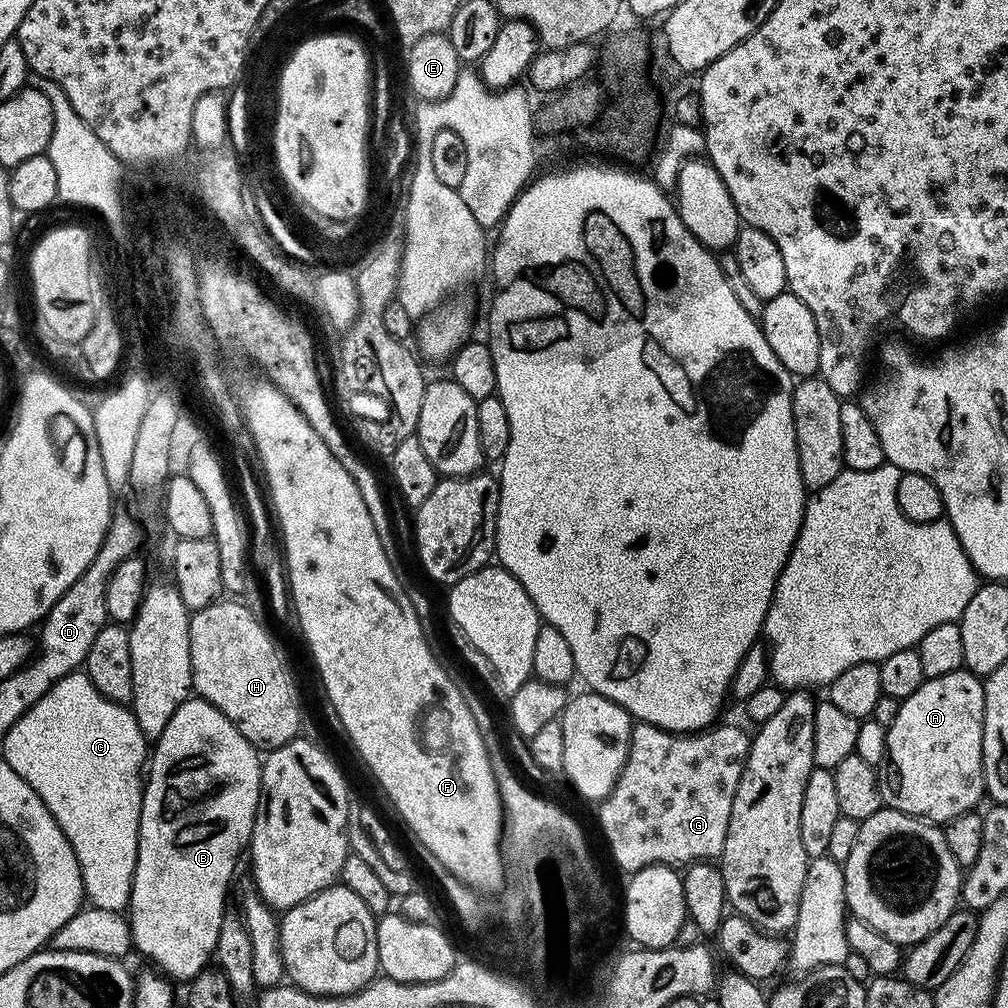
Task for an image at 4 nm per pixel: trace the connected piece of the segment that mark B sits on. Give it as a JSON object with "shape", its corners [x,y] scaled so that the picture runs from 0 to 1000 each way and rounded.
{"shape":[[[188,692],[173,704],[173,712],[165,716],[165,724],[153,735],[153,741],[149,746],[149,757],[145,762],[145,777],[143,779],[143,791],[141,792],[141,804],[139,805],[139,830],[137,831],[137,847],[135,848],[135,862],[131,868],[131,882],[125,908],[127,918],[131,920],[131,936],[134,943],[140,944],[147,952],[152,952],[154,959],[164,969],[172,973],[183,972],[188,974],[197,964],[207,959],[208,953],[214,947],[216,938],[216,923],[220,923],[220,911],[224,904],[222,896],[226,893],[226,876],[234,865],[234,856],[238,848],[243,848],[244,842],[250,836],[250,824],[254,814],[254,802],[258,799],[258,764],[260,750],[254,739],[249,738],[232,720],[224,708],[220,708],[206,694]]]}

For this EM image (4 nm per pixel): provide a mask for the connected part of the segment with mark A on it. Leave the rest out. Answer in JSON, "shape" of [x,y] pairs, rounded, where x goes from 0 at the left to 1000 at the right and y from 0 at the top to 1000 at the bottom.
{"shape":[[[953,665],[918,674],[917,679],[911,681],[911,685],[907,685],[907,688],[903,688],[903,692],[893,695],[891,708],[887,712],[885,719],[881,722],[881,755],[872,763],[873,783],[875,784],[875,792],[877,793],[878,799],[887,804],[891,804],[895,808],[912,810],[914,813],[924,813],[926,815],[939,815],[950,812],[954,808],[965,805],[965,803],[969,801],[968,797],[974,792],[977,793],[978,790],[978,783],[976,781],[976,753],[974,752],[975,723],[976,680],[973,672],[968,671],[965,667]]]}

